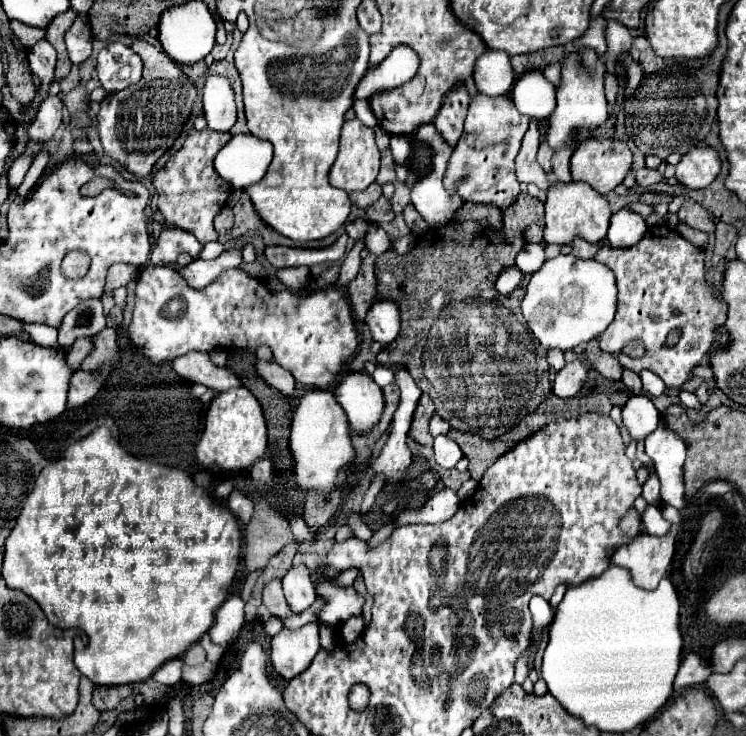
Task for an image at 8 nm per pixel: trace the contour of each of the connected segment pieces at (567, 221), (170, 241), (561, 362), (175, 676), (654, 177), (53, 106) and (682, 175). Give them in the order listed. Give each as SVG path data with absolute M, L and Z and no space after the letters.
M569 182L569 184L553 184L547 192L545 202L545 242L547 244L573 244L575 238L583 238L587 242L601 242L607 236L611 210L605 196L597 194L585 182Z
M163 228L153 252L151 252L151 264L173 264L179 254L189 252L193 258L197 258L203 250L203 244L193 236L185 234L177 228Z
M549 350L549 352L547 352L547 362L549 362L549 366L551 366L555 372L559 372L559 370L567 364L561 350Z
M181 658L169 660L169 662L165 662L165 664L153 674L153 680L159 682L159 684L165 684L165 686L173 686L175 682L181 680L181 666L183 666L183 660L181 660Z
M641 168L635 172L635 182L639 186L651 186L651 184L657 184L661 182L663 176L657 172L657 170L649 170L649 168Z
M49 96L39 112L35 122L29 128L29 140L41 140L41 142L49 142L55 134L55 130L61 126L61 98L59 96Z
M693 148L675 166L675 178L679 184L699 190L707 188L719 174L721 160L713 148Z

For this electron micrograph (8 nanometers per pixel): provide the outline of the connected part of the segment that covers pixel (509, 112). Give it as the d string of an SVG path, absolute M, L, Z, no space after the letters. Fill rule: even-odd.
M477 94L471 100L465 120L465 132L449 158L449 166L443 184L449 194L455 194L463 202L493 204L497 208L509 208L521 194L515 178L515 156L521 148L521 140L529 128L531 118L521 114L509 96L485 96Z

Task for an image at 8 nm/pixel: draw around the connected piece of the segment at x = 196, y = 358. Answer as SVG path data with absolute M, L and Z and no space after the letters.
M189 352L171 362L171 368L190 383L203 384L215 392L241 386L241 380L227 367L218 367L211 362L209 353Z

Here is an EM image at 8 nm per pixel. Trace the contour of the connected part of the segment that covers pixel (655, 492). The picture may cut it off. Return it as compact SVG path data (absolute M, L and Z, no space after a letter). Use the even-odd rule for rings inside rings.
M651 474L651 476L647 478L647 482L643 484L643 498L645 498L645 502L649 502L651 506L661 506L661 494L659 494L657 474Z

